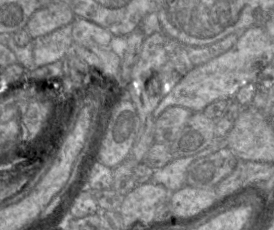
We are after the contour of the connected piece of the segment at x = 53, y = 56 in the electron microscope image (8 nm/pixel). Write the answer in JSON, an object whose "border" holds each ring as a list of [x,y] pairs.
{"border":[[[71,24],[34,39],[33,58],[35,66],[41,67],[63,59],[70,53],[73,43]]]}

